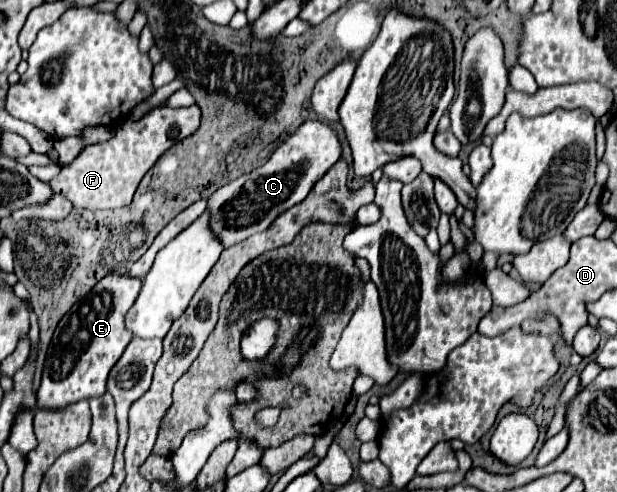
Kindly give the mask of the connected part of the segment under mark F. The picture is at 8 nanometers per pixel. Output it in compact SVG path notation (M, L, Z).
M156 107L142 119L124 119L116 127L116 135L110 141L86 145L84 151L68 165L62 167L58 177L50 181L50 187L64 195L78 209L118 209L132 203L132 195L140 179L156 163L156 159L172 147L178 139L192 135L200 125L200 107Z

